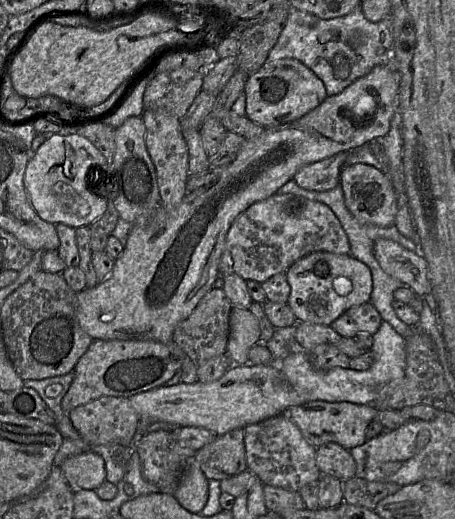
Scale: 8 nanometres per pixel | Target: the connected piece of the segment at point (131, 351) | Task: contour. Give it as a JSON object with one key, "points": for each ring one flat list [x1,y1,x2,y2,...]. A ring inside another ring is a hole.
{"points":[[94,340,87,351,80,357,78,362,76,363,73,373,74,378,73,381,62,398,62,410,65,413,69,413,72,409,84,405,92,400,104,397,104,396,118,396,118,397,130,397,137,393,148,391,153,388,158,388,164,386,167,381,169,381,172,377,174,377,180,370,181,367,181,357,187,356,183,350,181,350,174,342,171,344,163,344,153,340]]}

